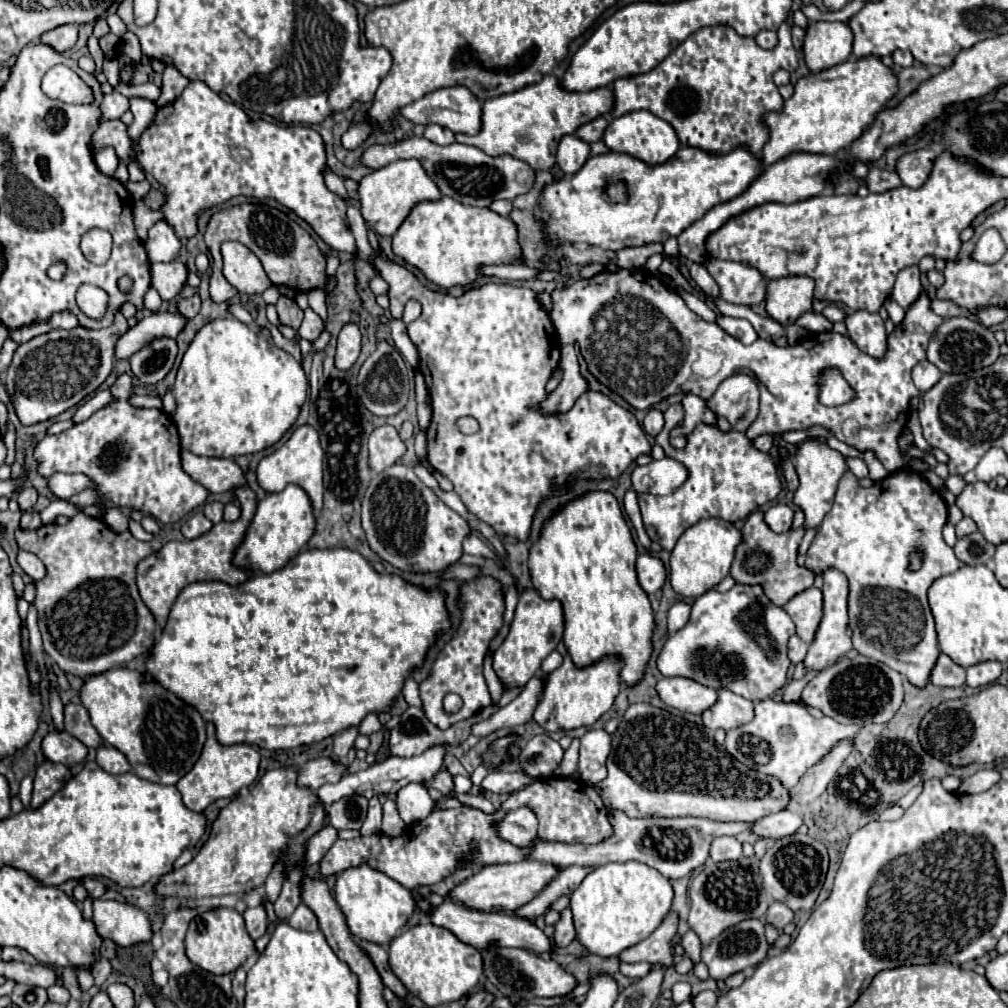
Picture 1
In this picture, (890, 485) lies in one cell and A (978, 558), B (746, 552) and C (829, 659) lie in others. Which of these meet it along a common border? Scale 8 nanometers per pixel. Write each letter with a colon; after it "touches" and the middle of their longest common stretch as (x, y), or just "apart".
A: touches (957, 556)
B: touches (811, 570)
C: touches (846, 602)

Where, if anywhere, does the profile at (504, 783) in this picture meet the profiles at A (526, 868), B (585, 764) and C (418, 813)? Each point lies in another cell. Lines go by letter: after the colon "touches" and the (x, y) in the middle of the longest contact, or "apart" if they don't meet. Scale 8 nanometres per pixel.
A: apart
B: apart
C: apart

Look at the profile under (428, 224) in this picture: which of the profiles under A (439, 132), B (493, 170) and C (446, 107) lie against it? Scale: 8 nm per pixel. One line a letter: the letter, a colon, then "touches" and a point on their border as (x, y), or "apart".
A: apart
B: touches (464, 204)
C: apart

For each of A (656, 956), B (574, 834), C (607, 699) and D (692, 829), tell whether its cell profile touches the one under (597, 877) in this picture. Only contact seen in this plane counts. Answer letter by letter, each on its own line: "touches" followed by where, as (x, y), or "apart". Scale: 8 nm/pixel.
A: touches (646, 936)
B: apart
C: apart
D: touches (637, 862)

